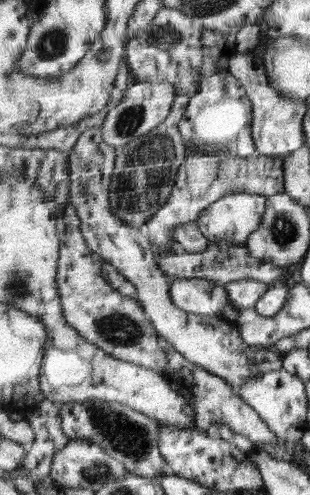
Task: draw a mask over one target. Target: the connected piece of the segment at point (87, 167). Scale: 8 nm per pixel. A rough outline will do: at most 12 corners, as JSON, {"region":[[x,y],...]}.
{"region":[[102,127],[70,158],[91,250],[137,288],[157,332],[236,390],[283,369],[237,321],[188,313],[153,243],[110,210],[118,151]]}

